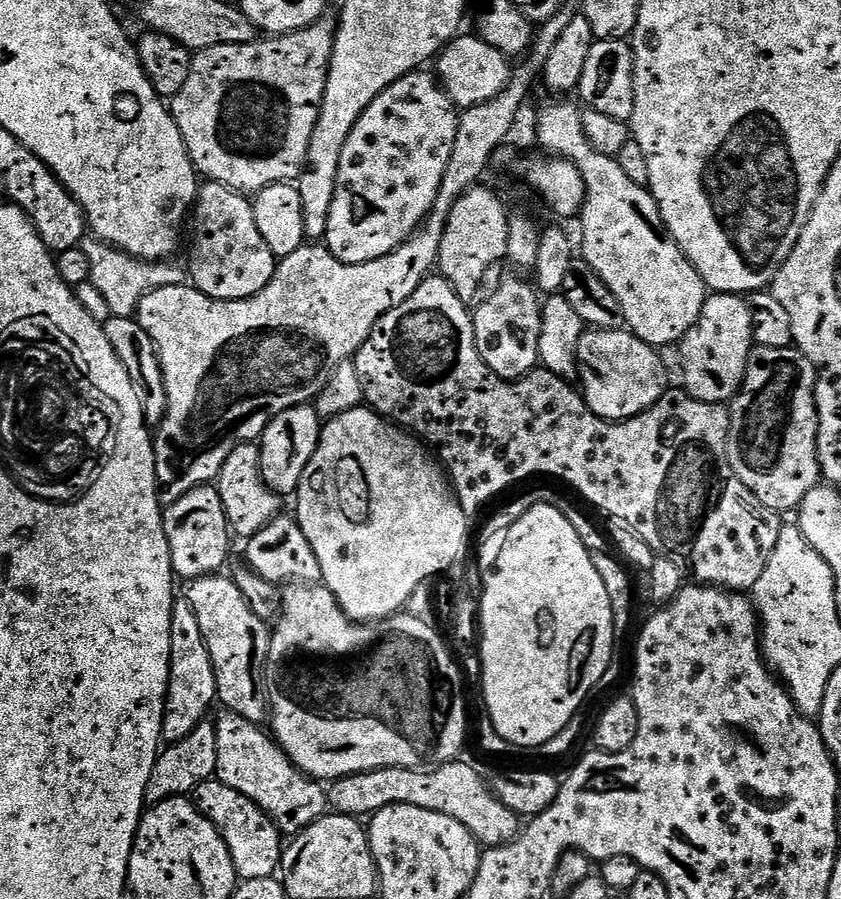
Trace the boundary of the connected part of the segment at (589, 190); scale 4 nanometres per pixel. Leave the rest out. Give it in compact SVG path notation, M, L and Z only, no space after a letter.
M556 98L553 104L544 104L540 108L540 113L536 116L536 140L541 144L545 153L553 156L561 156L563 160L569 160L574 166L578 166L578 174L582 174L582 180L586 182L586 198L584 204L580 208L578 223L580 223L580 240L578 236L578 248L582 251L582 259L590 265L594 270L594 274L598 274L598 278L602 278L602 282L606 282L606 286L610 290L610 294L614 294L614 298L618 298L618 306L622 306L622 314L624 315L624 323L627 331L633 332L642 342L652 345L653 348L663 349L663 344L679 345L684 339L684 335L690 331L698 322L700 311L706 299L706 289L704 280L698 274L698 270L684 256L683 250L676 245L676 240L668 233L668 228L664 224L664 219L660 213L660 207L657 206L655 198L652 197L651 191L645 185L630 182L630 178L626 178L626 173L622 171L622 166L616 161L616 157L607 156L606 154L598 154L594 150L594 146L590 146L590 142L586 138L586 130L582 130L582 118L580 117L581 109L575 108L571 104L571 99Z

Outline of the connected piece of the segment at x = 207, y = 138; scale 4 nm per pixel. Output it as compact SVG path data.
M321 18L315 24L306 28L299 28L297 32L272 34L267 38L258 38L253 44L231 44L230 46L214 46L213 48L199 49L193 55L190 66L190 78L186 78L186 86L178 90L176 96L171 97L170 111L176 119L178 130L186 142L186 150L192 159L192 165L197 173L209 181L224 184L241 194L255 194L271 184L287 184L295 181L304 170L306 150L310 150L310 134L314 134L314 126L320 117L320 107L324 101L326 78L328 77L328 63L332 57L332 47L336 41L336 24Z

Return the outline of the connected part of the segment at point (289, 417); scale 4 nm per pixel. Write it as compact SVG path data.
M299 404L274 418L266 426L260 445L260 473L269 490L281 498L291 497L300 485L302 474L314 458L314 450L320 441L322 417L316 413L315 407Z

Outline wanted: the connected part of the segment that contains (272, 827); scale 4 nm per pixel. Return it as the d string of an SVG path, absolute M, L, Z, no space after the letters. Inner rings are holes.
M210 779L196 787L194 793L196 809L218 830L230 850L234 870L241 881L270 880L280 871L282 855L282 833L268 816L246 794L238 794L218 779Z

